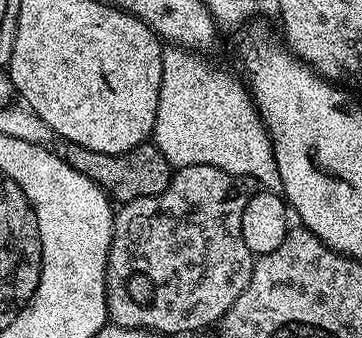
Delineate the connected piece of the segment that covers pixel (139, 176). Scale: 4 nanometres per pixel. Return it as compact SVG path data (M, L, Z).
M152 141L141 143L140 146L130 149L126 155L98 153L77 143L69 143L63 149L65 151L62 151L62 157L70 166L82 177L88 177L94 185L101 187L109 199L120 205L134 201L138 197L160 195L168 188L174 174L172 164L166 161L166 157L162 157L162 153Z

